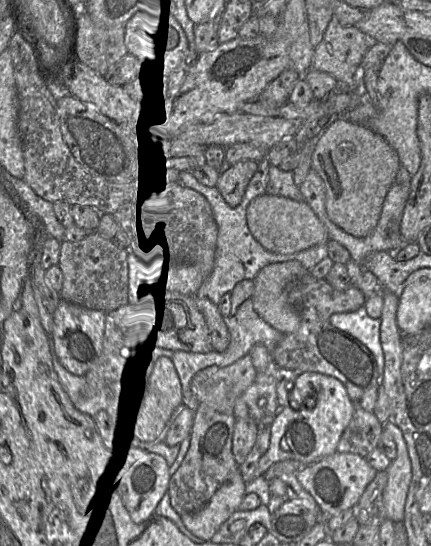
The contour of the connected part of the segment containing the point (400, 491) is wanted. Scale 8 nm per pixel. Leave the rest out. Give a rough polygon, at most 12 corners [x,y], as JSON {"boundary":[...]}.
{"boundary":[[388,420],[383,430],[396,444],[383,491],[387,519],[403,522],[412,477],[400,428]]}

